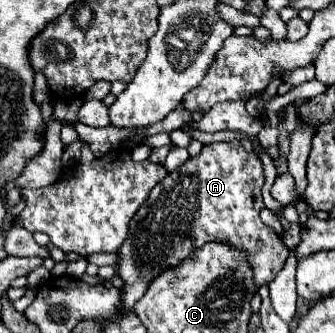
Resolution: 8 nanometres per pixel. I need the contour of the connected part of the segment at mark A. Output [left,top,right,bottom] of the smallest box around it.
[117,141,289,313]

